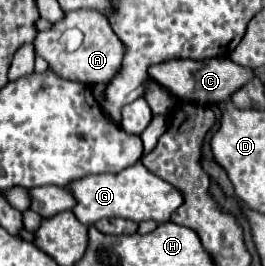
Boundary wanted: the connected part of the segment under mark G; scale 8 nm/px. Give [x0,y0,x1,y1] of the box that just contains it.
[69,163,183,225]

